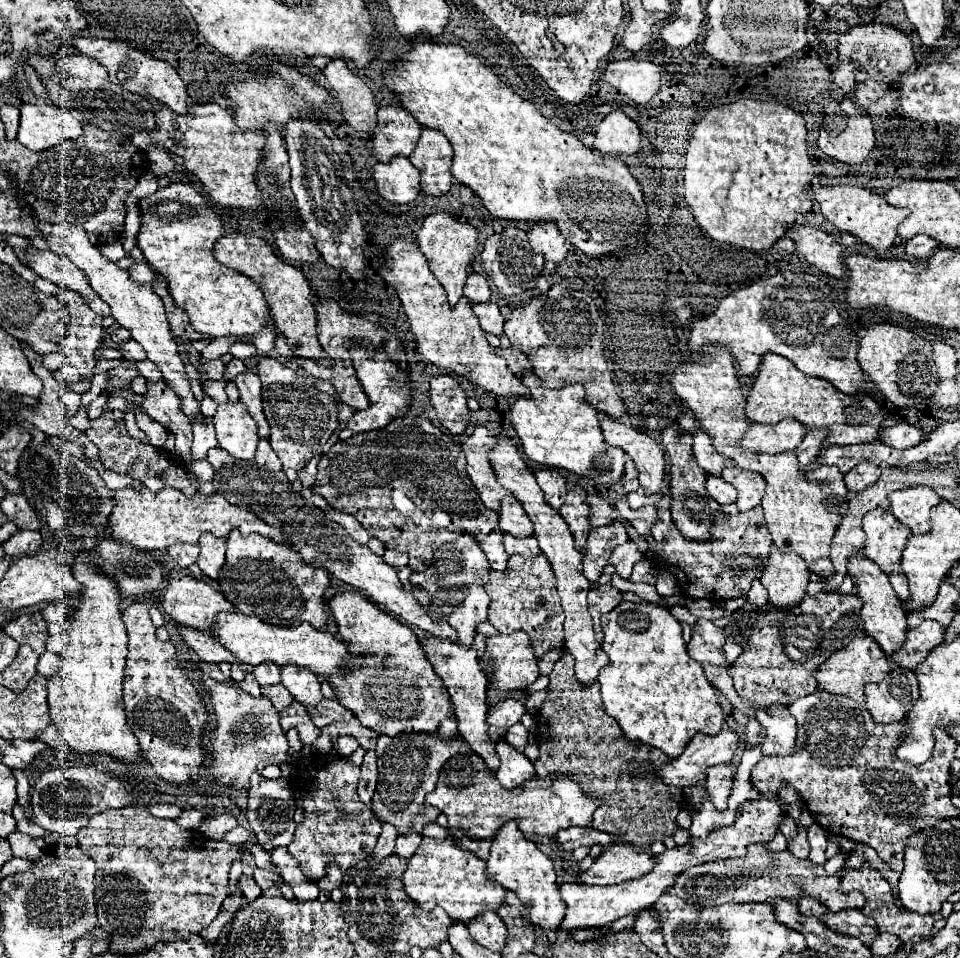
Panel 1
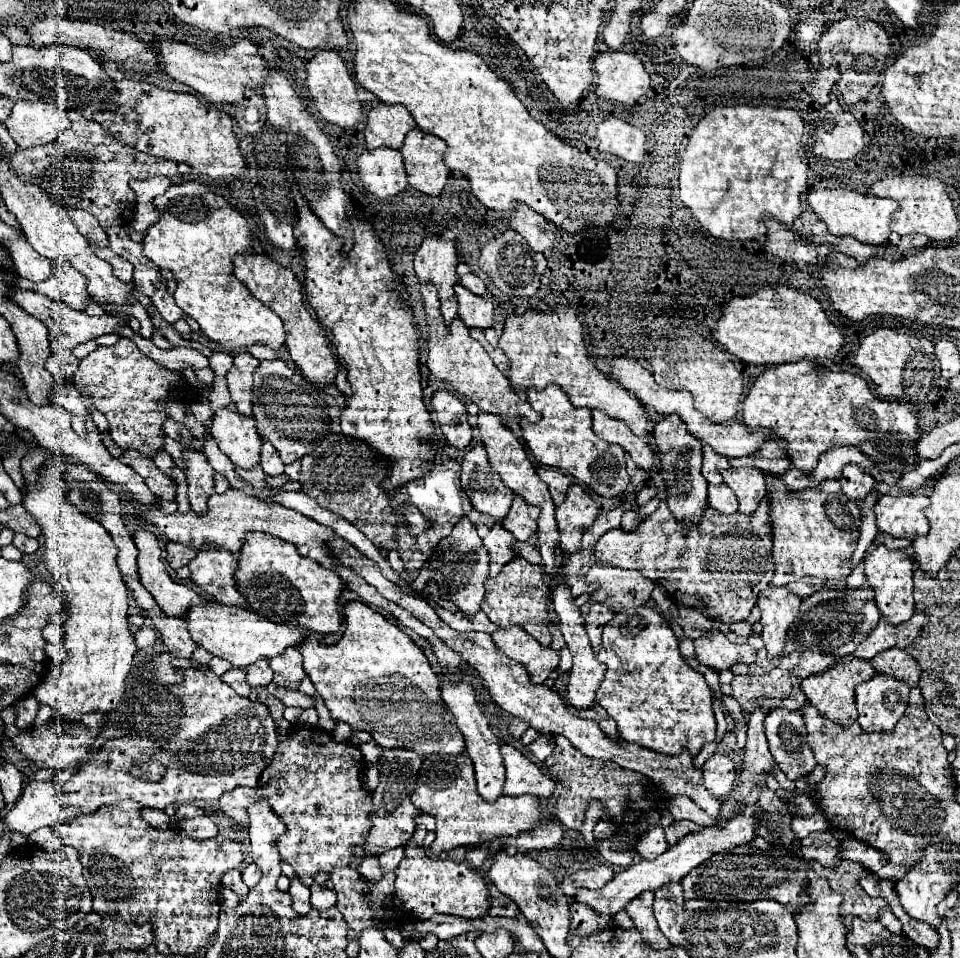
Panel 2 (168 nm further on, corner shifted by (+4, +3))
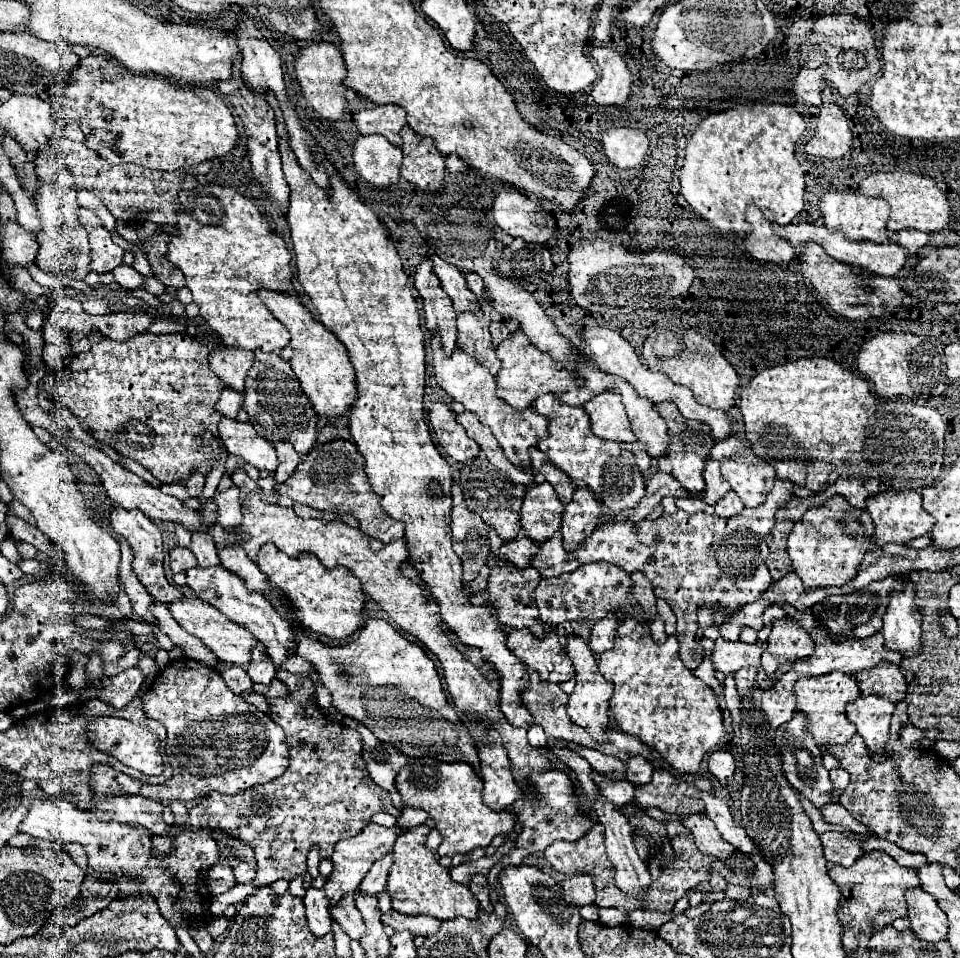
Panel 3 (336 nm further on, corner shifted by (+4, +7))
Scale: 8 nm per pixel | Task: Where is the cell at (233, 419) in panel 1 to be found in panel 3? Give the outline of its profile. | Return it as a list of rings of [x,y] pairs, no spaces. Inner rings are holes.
[[[223,418],[219,422],[219,436],[227,448],[229,454],[241,456],[255,468],[265,468],[269,472],[275,472],[279,466],[275,448],[269,440],[261,438],[251,422],[237,422],[233,418]]]

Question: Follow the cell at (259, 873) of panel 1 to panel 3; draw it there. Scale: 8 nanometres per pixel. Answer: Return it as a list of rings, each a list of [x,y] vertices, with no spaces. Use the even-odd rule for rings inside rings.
[[[239,862],[239,864],[233,868],[233,874],[235,874],[237,884],[249,884],[249,882],[253,882],[253,878],[255,878],[255,870],[253,870],[249,864],[245,864],[245,862]]]

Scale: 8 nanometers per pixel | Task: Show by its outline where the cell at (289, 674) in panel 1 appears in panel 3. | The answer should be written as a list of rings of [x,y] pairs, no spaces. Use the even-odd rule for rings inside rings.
[[[197,566],[197,568],[187,570],[187,586],[197,594],[197,598],[219,608],[219,612],[223,612],[229,620],[241,626],[247,626],[247,630],[251,630],[251,634],[255,634],[255,638],[267,646],[267,654],[271,656],[277,670],[281,668],[281,662],[289,658],[287,652],[289,652],[289,642],[293,638],[291,624],[283,620],[261,594],[249,592],[245,582],[239,576],[225,570],[223,566],[211,566],[211,568]]]

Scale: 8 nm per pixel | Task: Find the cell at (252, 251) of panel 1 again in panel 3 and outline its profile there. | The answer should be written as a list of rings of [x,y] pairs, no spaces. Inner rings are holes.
[[[261,290],[259,298],[265,302],[271,314],[291,332],[291,348],[293,348],[291,368],[297,374],[301,388],[305,390],[315,414],[323,418],[345,416],[357,398],[355,370],[349,362],[345,346],[321,322],[313,320],[307,308],[301,306],[297,294]]]

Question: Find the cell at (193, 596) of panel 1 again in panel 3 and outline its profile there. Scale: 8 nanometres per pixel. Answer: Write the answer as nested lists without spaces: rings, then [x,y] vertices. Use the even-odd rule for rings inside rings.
[[[115,506],[111,512],[109,512],[109,522],[111,522],[111,528],[115,530],[117,536],[125,538],[129,542],[129,548],[135,556],[133,560],[133,570],[139,578],[139,582],[145,586],[145,590],[157,600],[157,602],[175,602],[181,598],[181,592],[167,584],[167,578],[165,576],[163,561],[165,558],[164,545],[163,545],[163,536],[159,532],[159,528],[139,510],[123,510],[119,506]]]

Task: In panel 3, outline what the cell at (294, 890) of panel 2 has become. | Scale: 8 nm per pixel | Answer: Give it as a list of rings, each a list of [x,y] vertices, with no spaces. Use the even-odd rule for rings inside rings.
[[[309,888],[303,902],[305,902],[305,908],[307,908],[309,930],[317,938],[329,934],[331,932],[331,914],[329,914],[329,898],[325,896],[325,892]]]

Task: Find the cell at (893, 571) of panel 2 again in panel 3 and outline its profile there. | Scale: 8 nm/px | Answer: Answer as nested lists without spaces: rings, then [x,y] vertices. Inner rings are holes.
[[[907,580],[903,592],[895,592],[889,598],[887,614],[883,616],[883,638],[889,650],[901,652],[905,658],[919,654],[921,650],[921,614],[915,606],[913,584]]]

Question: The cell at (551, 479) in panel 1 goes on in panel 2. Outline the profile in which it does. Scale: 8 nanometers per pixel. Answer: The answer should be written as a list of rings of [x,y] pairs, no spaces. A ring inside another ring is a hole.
[[[547,468],[547,470],[537,470],[537,474],[539,474],[539,478],[549,486],[549,492],[551,492],[551,498],[553,498],[555,506],[559,506],[559,504],[563,502],[563,498],[565,498],[565,492],[567,492],[569,484],[571,484],[569,476],[565,476],[565,474],[559,472],[559,470],[551,470],[551,468]]]

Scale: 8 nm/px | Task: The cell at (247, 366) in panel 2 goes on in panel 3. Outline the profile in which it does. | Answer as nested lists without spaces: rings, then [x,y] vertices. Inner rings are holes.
[[[213,348],[209,352],[209,366],[211,370],[231,388],[237,392],[243,392],[243,384],[247,378],[247,372],[253,364],[253,352],[241,350],[241,348]]]

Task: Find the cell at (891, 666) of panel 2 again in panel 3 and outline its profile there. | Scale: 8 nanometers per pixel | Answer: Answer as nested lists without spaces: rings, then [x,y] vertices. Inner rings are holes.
[[[885,662],[855,674],[861,694],[879,694],[891,702],[901,702],[907,694],[907,684],[897,666]]]

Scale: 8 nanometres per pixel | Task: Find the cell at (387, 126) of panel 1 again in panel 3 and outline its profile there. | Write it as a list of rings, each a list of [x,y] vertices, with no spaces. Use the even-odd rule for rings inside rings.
[[[395,104],[371,106],[355,116],[361,134],[383,134],[393,146],[401,146],[399,130],[407,124],[405,110]]]

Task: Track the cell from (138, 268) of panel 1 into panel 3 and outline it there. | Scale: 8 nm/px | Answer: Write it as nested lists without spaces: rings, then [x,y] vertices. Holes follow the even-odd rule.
[[[79,208],[77,218],[79,218],[79,222],[85,226],[85,230],[89,234],[91,270],[97,272],[97,274],[111,272],[115,266],[121,264],[123,250],[111,240],[111,234],[103,228],[103,224],[99,222],[99,218],[95,214],[91,214],[85,208]]]

